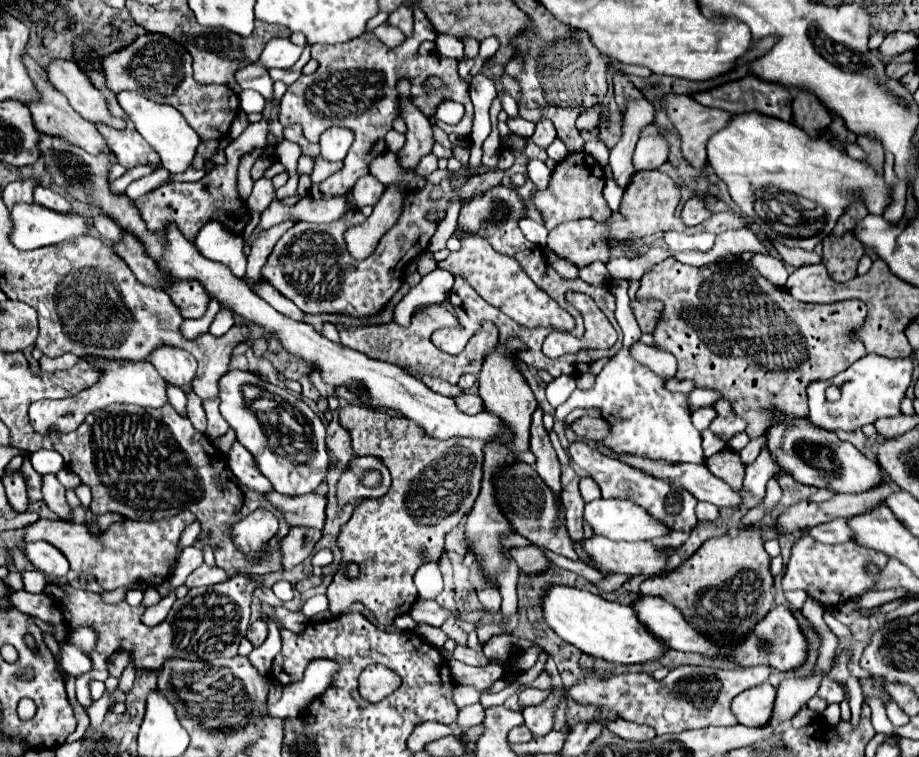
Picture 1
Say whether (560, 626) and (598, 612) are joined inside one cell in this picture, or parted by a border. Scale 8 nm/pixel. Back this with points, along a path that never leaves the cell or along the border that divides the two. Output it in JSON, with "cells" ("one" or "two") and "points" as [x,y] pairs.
{"cells":"one","points":[[581,628]]}

